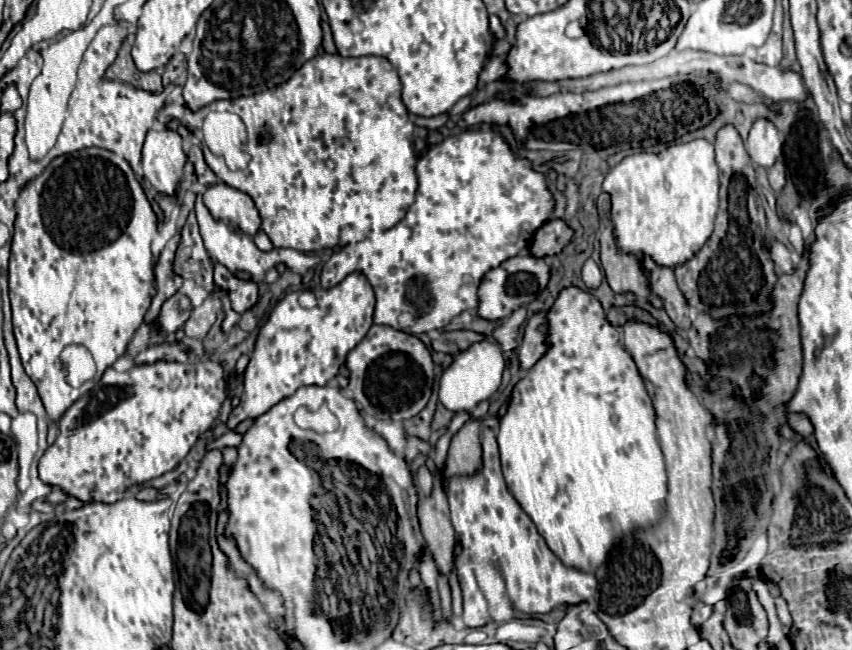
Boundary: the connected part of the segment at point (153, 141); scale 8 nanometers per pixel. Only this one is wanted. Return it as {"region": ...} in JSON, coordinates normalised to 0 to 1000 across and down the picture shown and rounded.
{"region":[[[177,198],[173,205],[168,223],[168,263],[182,294],[203,303],[210,291],[217,248],[219,242],[215,235],[210,205],[198,198]]]}

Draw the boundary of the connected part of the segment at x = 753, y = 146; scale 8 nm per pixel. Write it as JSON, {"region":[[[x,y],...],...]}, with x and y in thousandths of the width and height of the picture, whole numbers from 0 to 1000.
{"region":[[[896,183],[886,186],[884,198],[879,202],[879,214],[877,214],[877,235],[881,248],[886,248],[896,260],[905,260],[912,242],[917,238],[917,229],[919,223],[914,217],[914,205],[910,192]]]}

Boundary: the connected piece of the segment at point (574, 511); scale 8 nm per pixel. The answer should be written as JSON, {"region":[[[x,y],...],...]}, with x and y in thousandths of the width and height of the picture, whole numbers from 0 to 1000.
{"region":[[[668,442],[656,451],[651,469],[642,482],[642,491],[644,491],[644,522],[642,525],[644,525],[647,537],[621,568],[621,577],[614,580],[604,592],[597,629],[588,642],[588,657],[586,657],[586,669],[583,669],[586,697],[588,697],[588,718],[590,718],[590,731],[593,731],[593,740],[595,740],[600,762],[609,771],[612,783],[626,798],[628,811],[640,826],[644,845],[663,869],[670,869],[680,878],[698,882],[698,875],[712,860],[712,851],[719,842],[719,835],[731,823],[731,811],[757,814],[757,811],[764,811],[771,805],[776,783],[778,783],[778,774],[781,774],[781,765],[785,762],[785,734],[781,731],[778,697],[776,697],[771,672],[769,672],[769,632],[766,632],[764,614],[759,611],[759,602],[755,598],[755,583],[750,580],[745,558],[741,555],[741,549],[736,549],[736,540],[731,537],[731,531],[727,531],[729,509],[712,497],[705,466],[691,448]]]}

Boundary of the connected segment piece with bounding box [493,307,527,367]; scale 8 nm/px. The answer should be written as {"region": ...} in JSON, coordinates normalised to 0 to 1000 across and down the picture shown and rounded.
{"region":[[[612,472],[579,506],[579,522],[588,531],[593,549],[597,552],[597,565],[609,565],[609,500],[616,494],[616,485],[619,478]]]}

